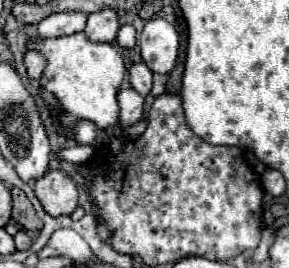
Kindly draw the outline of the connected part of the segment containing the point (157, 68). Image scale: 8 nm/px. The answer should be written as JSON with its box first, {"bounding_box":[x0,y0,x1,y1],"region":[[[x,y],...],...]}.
{"bounding_box":[140,18,180,74],"region":[[[152,18],[146,22],[140,34],[140,52],[144,64],[152,72],[168,74],[178,58],[180,38],[172,24],[164,18]]]}

